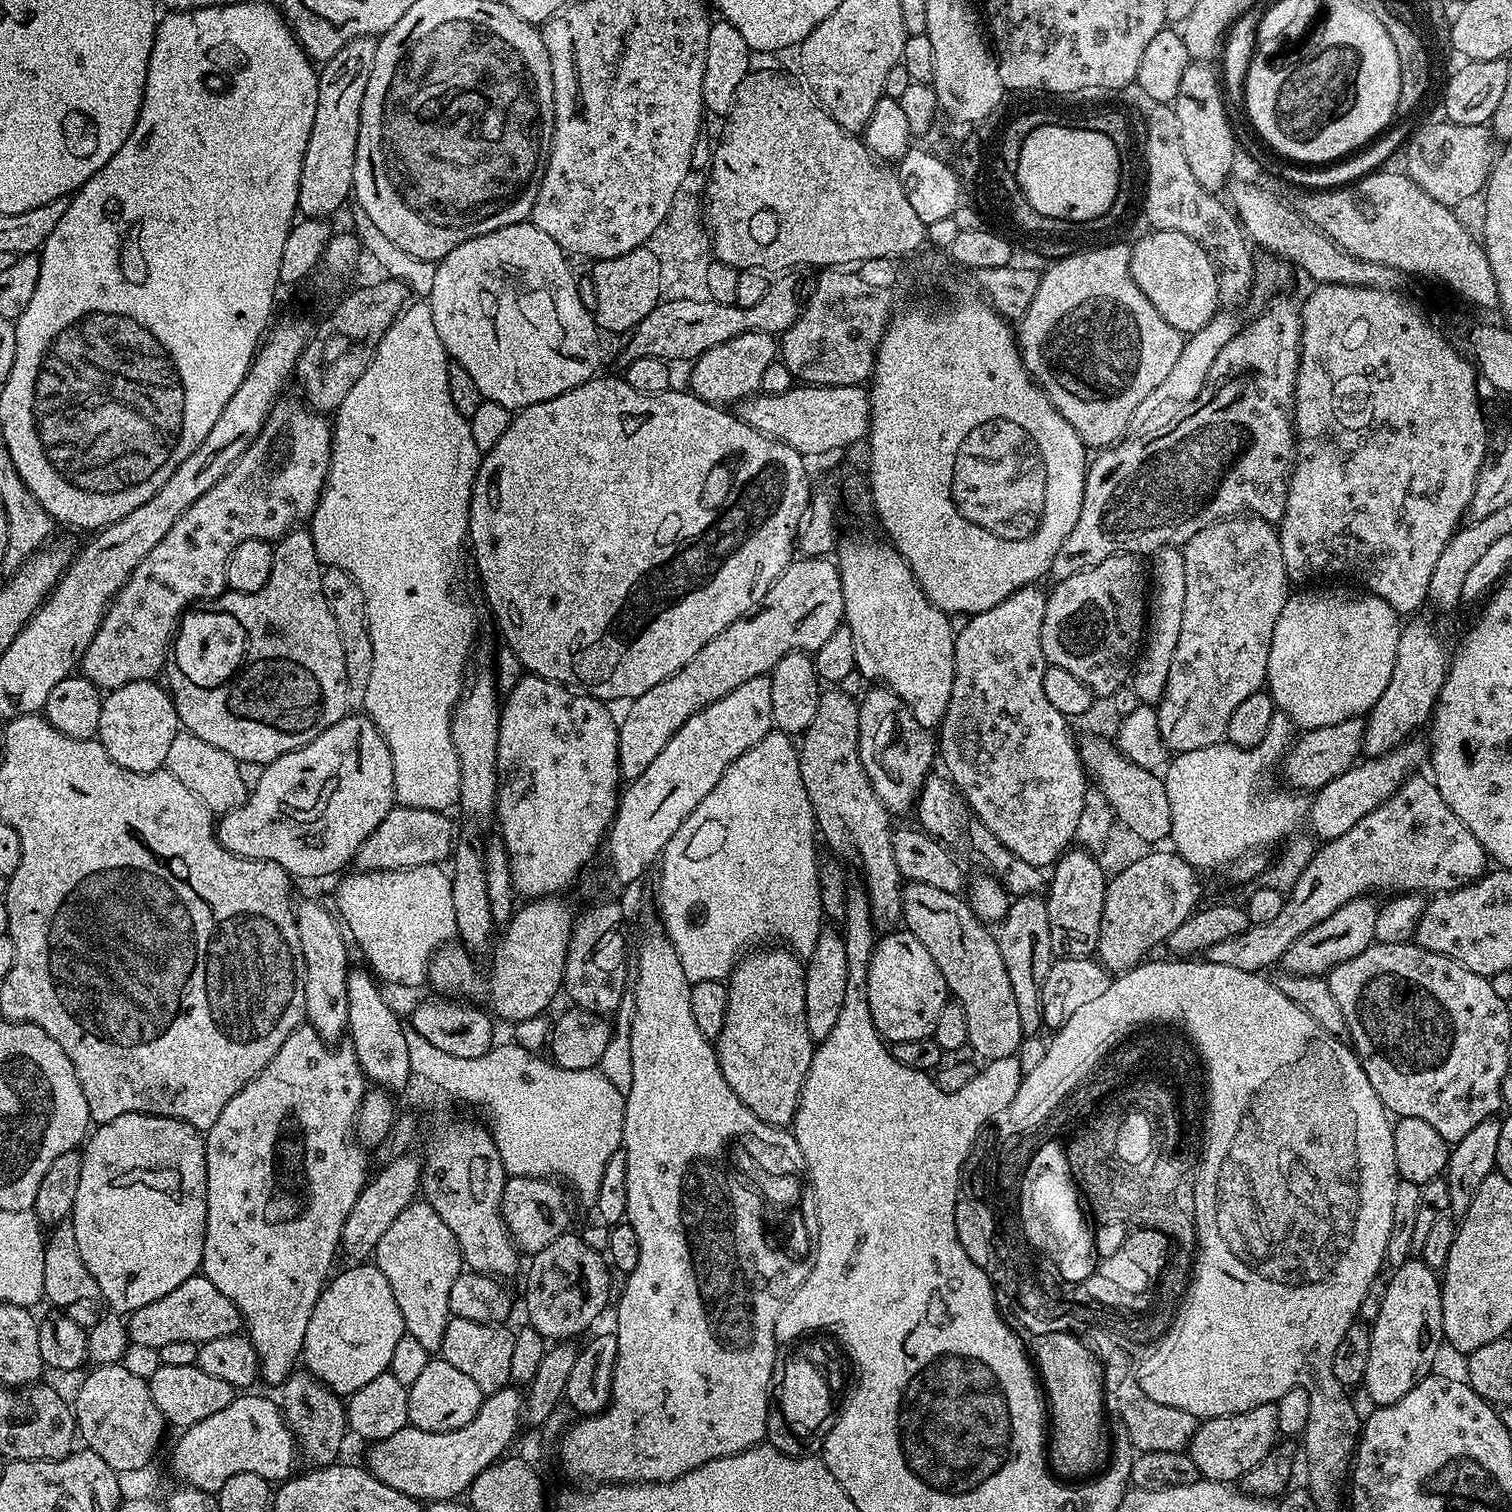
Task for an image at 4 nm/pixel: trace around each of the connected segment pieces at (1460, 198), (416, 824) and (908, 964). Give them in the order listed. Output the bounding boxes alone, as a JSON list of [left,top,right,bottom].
[[1403,124,1494,209],[355,806,454,873],[868,930,949,1044]]

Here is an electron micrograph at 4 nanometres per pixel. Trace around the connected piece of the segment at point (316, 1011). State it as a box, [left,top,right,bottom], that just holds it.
[294,900,350,1046]

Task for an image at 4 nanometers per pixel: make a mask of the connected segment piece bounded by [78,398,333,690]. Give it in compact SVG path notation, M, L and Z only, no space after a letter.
M277 399L268 412L266 422L254 442L222 474L222 478L206 494L202 494L166 530L166 536L138 562L124 583L124 588L110 601L102 622L80 659L78 668L91 684L101 690L121 688L130 682L156 680L165 671L169 648L178 621L197 602L213 600L228 588L226 566L232 551L247 540L275 542L297 527L299 520L307 521L316 512L328 467L332 465L332 430L323 415L309 409L303 399Z

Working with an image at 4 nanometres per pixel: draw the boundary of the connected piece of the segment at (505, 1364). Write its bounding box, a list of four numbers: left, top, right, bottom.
[439,1316,516,1394]

